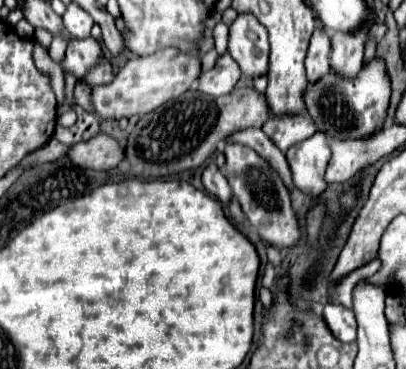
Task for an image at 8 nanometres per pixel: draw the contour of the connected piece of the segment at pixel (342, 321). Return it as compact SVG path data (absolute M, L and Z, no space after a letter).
M326 305L322 317L326 319L326 325L330 333L342 341L342 343L352 343L356 341L356 319L350 309L344 305Z

